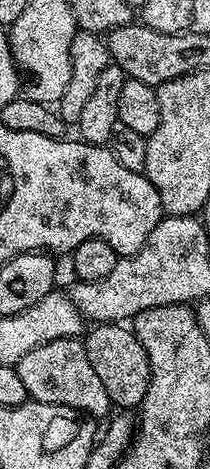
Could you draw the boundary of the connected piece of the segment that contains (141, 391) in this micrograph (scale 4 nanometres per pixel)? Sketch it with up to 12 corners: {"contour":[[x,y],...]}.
{"contour":[[132,327],[84,333],[95,375],[114,405],[136,409],[151,366]]}

